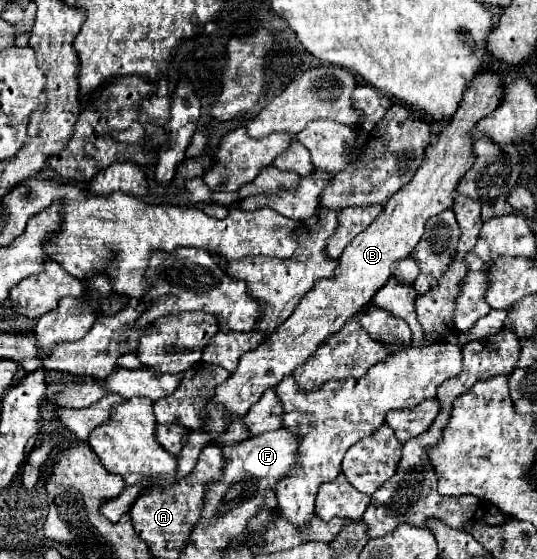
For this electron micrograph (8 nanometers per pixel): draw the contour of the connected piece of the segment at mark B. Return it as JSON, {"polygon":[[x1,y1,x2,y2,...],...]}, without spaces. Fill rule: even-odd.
{"polygon":[[493,72,479,74,467,86,453,120,445,126,439,140,427,148,425,162,415,172,413,180,387,200,385,210,375,218,375,222,365,232,361,232,359,236,355,236,353,242,347,244,347,248,339,258,341,266,335,272,335,278,315,282,313,290,305,294,305,298,293,310,293,314,263,344,259,344,259,348,243,354,237,370,229,376,229,380,215,388,215,394,207,408,209,410,209,420,205,424,207,434,191,430,179,454,177,478,183,478,191,472,201,448,211,444,225,430,231,418,245,416,251,404,255,404,267,388,277,386,299,364,303,364,317,350,317,346,325,342,329,334,337,332,351,316,355,316,375,296,379,286,383,286,389,280,395,262,407,258,413,252,413,248,423,236,425,222,431,216,437,216,439,212,451,208,453,190,459,178,473,164,473,150,471,150,473,140,467,134,477,124,477,120,485,118,497,108,501,94,503,94,503,82]]}

